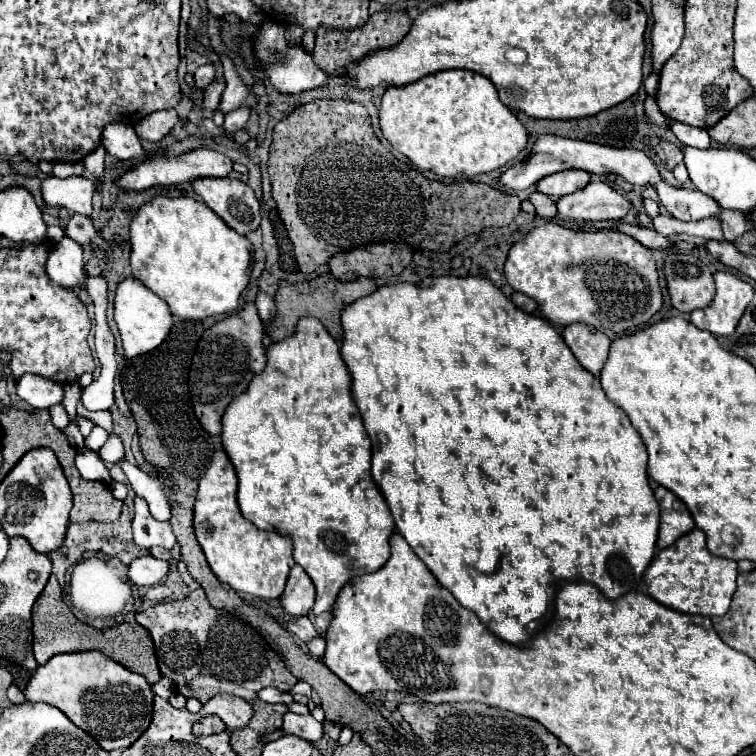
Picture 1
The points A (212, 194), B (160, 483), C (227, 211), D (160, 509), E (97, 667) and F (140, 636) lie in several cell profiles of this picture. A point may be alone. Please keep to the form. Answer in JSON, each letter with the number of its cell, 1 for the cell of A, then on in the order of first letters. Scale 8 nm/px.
{"A":1,"B":2,"C":1,"D":2,"E":3,"F":4}

